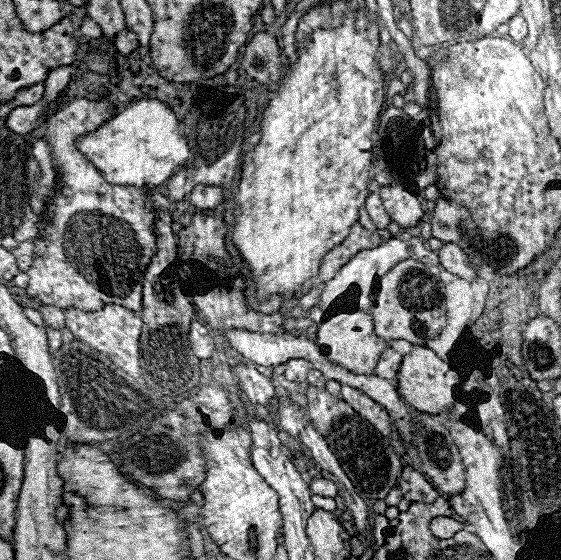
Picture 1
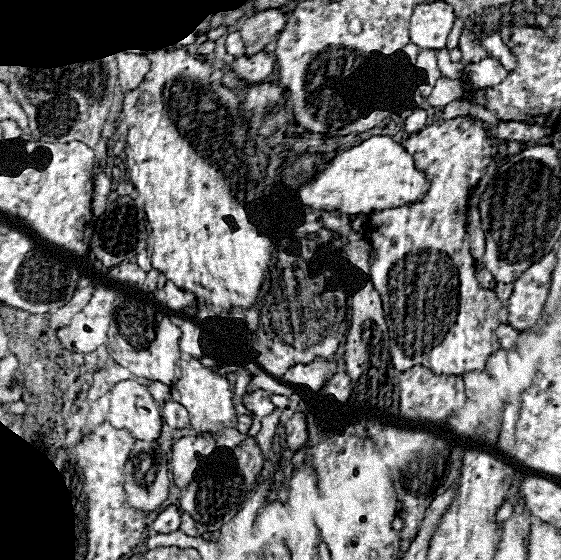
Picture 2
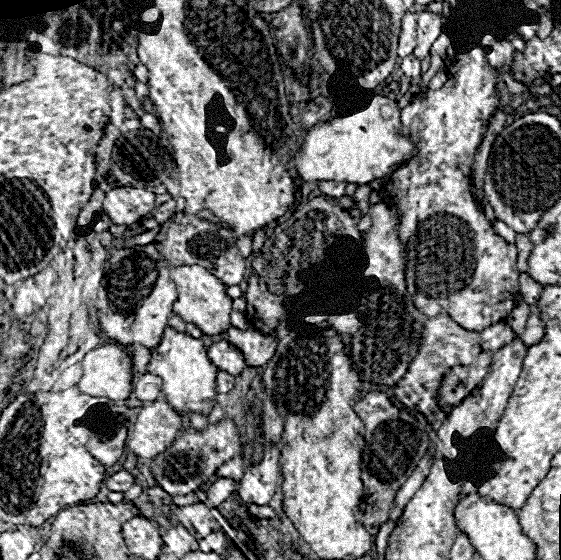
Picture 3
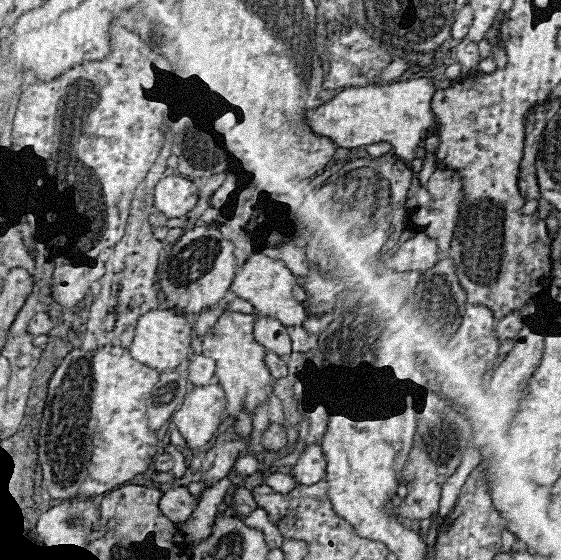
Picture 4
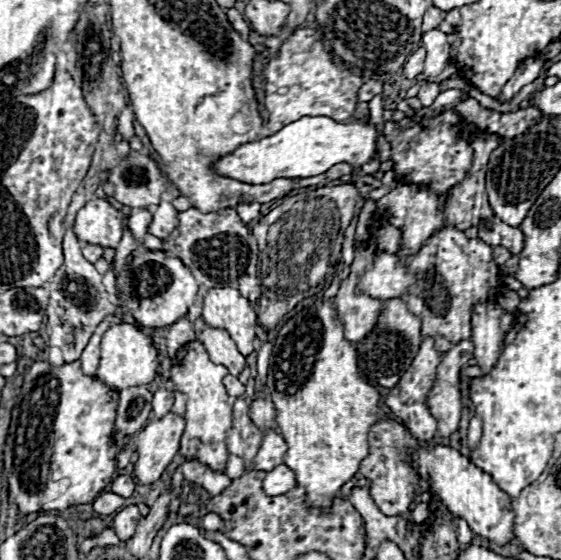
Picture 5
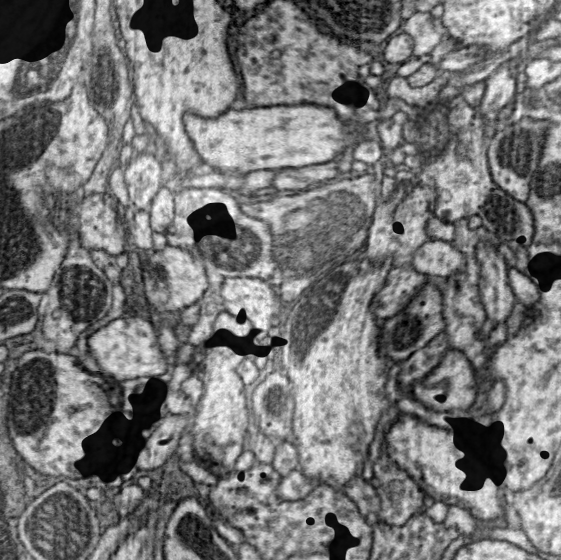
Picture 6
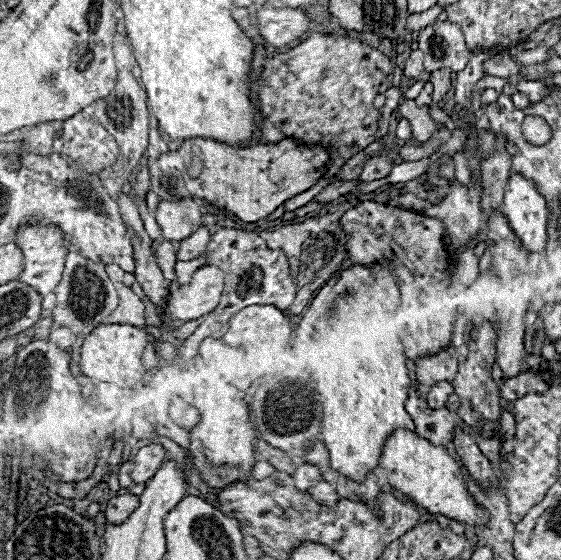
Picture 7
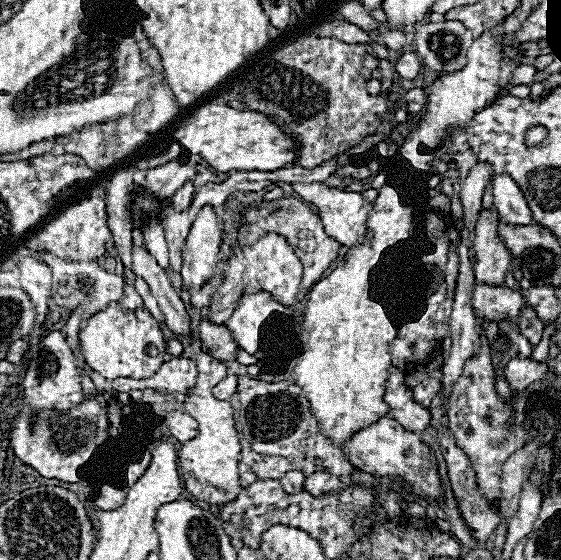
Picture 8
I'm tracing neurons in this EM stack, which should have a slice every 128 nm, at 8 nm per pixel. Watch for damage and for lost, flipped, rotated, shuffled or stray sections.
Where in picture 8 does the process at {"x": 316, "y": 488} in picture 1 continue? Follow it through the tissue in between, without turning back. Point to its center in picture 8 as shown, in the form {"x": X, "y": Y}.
{"x": 321, "y": 484}

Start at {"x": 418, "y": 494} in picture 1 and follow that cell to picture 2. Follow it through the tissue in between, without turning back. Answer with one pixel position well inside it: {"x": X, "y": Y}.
{"x": 170, "y": 520}

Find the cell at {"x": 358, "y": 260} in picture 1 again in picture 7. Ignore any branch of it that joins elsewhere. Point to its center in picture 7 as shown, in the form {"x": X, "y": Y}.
{"x": 264, "y": 332}

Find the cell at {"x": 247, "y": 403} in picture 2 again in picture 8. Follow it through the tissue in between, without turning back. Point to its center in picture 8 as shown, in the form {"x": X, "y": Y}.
{"x": 217, "y": 340}

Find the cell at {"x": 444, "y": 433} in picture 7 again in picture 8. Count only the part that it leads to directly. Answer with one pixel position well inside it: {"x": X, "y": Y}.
{"x": 411, "y": 415}

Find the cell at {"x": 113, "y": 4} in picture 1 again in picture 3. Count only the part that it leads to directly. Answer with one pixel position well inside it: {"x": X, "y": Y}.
{"x": 429, "y": 26}

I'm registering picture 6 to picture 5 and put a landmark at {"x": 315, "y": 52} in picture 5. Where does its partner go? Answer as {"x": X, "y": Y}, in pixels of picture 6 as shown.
{"x": 295, "y": 26}

